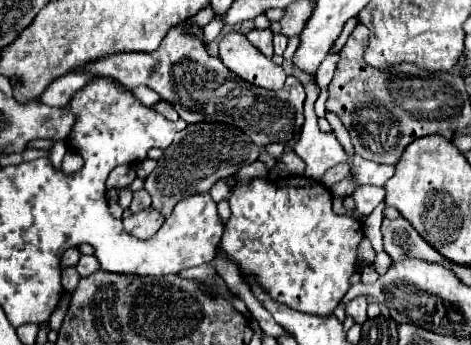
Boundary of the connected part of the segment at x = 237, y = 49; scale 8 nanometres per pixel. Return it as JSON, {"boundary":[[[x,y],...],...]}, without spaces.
{"boundary":[[[228,32],[222,36],[220,60],[240,78],[268,90],[280,90],[286,80],[282,66],[258,52],[242,32]]]}

